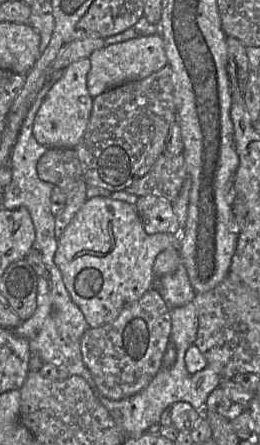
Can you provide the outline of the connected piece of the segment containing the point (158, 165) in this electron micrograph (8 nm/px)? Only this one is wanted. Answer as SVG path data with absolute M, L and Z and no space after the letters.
M162 153L150 171L133 181L125 190L138 197L158 195L173 204L187 176L183 154L167 156Z

